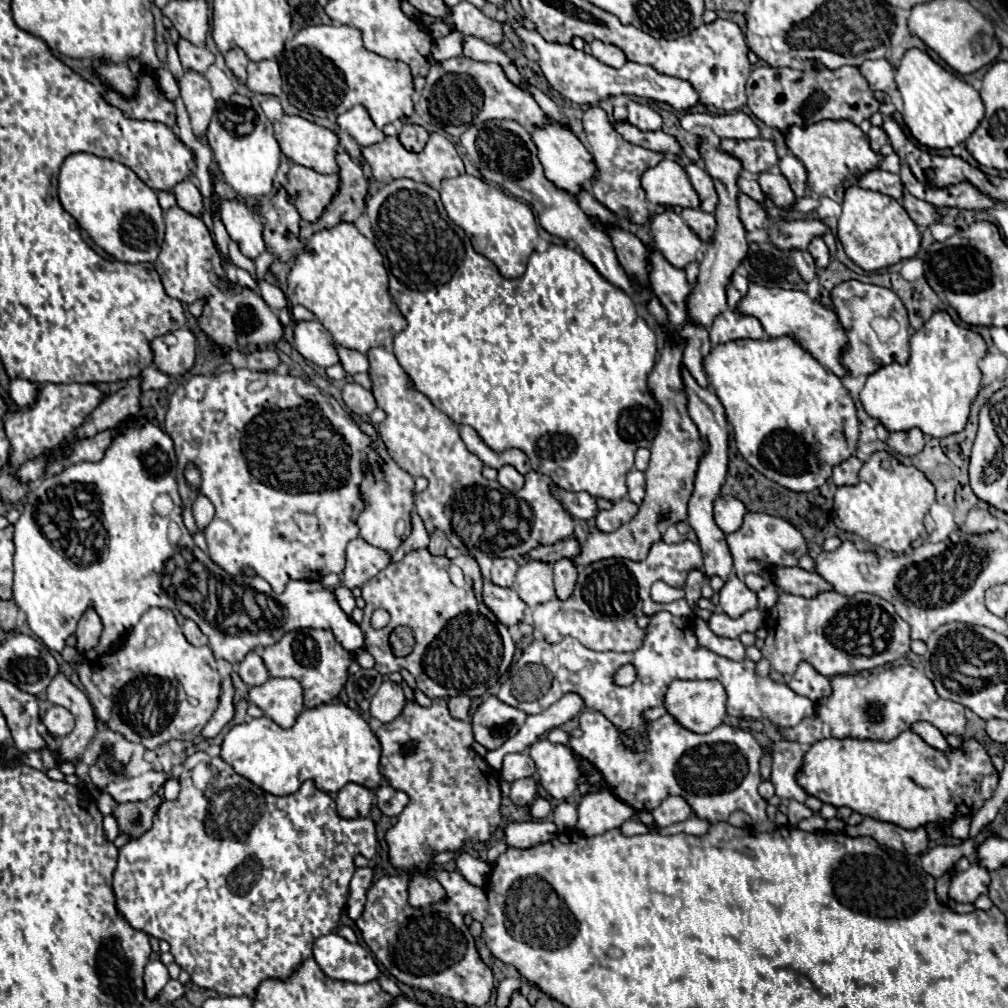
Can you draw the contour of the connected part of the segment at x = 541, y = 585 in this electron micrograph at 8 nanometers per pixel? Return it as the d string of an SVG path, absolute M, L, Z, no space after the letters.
M526 562L520 566L516 580L514 580L514 592L530 606L548 602L554 594L554 582L552 582L552 568L544 562Z

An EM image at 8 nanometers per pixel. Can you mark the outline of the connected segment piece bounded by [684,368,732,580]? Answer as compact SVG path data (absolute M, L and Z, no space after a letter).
M684 368L684 390L688 394L690 418L698 426L700 436L706 438L706 442L708 442L708 450L704 452L704 456L700 458L700 464L698 464L696 486L694 486L694 494L690 498L690 504L688 504L688 524L694 528L696 536L698 536L698 544L700 544L702 554L704 554L704 574L708 578L720 576L722 580L726 580L732 574L732 554L730 554L730 548L726 544L726 534L714 522L712 504L718 498L720 488L726 482L726 472L728 472L728 426L730 424L726 420L724 406L720 404L716 392L700 388L686 368Z

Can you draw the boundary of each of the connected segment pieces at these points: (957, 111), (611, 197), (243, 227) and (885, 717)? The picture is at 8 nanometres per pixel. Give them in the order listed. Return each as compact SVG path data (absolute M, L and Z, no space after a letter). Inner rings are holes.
M910 48L896 68L898 90L904 100L904 122L912 136L928 148L954 148L964 142L984 118L984 102L970 84L934 62L928 52Z
M598 106L586 108L582 122L584 122L590 152L592 152L594 162L596 162L596 174L592 176L592 186L590 186L592 196L602 206L606 206L610 212L614 212L620 222L626 220L626 222L640 224L640 226L648 224L650 218L652 218L650 202L646 198L646 192L640 184L640 180L642 180L642 174L648 168L654 168L658 162L662 162L666 158L666 154L626 142L620 134L616 134L606 112Z
M222 200L222 222L230 238L240 244L244 256L256 260L266 250L260 220L240 200Z
M892 666L874 674L840 674L830 678L832 694L816 702L814 716L804 718L792 728L778 728L784 740L798 744L814 744L824 738L864 738L890 742L904 730L910 730L916 722L930 722L944 736L962 736L966 728L964 706L952 700L944 700L934 690L934 684L924 672L914 666Z

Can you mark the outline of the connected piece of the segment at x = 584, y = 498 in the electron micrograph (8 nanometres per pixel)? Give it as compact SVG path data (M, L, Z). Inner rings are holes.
M556 488L556 496L560 496L560 502L576 520L590 520L598 514L598 504L596 498L590 496L588 492L566 492Z

